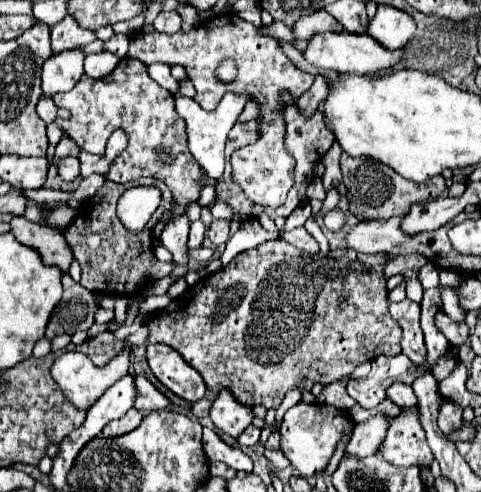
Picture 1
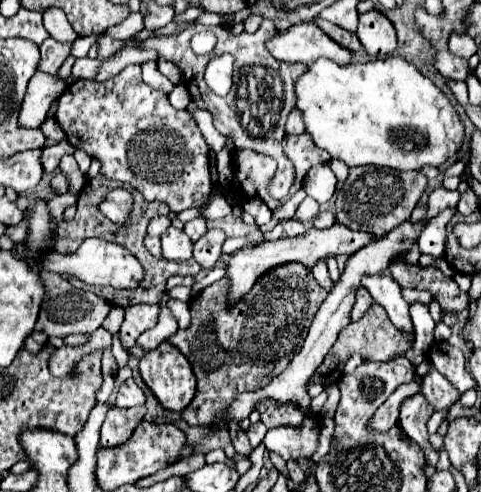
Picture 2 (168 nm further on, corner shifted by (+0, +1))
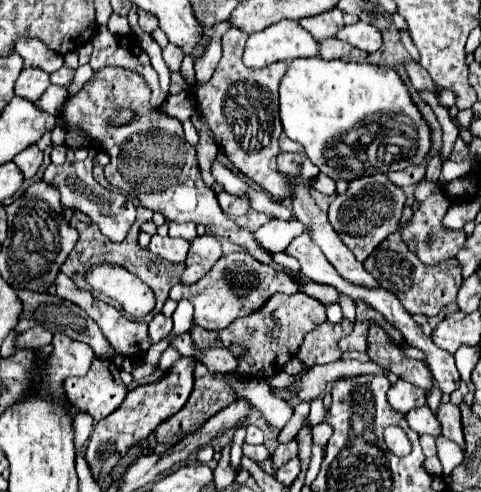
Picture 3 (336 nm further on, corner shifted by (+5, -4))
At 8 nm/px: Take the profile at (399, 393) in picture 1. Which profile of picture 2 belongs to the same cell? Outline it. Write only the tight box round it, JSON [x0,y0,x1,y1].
[399,393,437,465]

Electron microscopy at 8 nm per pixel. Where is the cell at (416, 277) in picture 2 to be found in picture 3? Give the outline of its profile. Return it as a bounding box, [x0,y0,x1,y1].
[364,228,462,316]

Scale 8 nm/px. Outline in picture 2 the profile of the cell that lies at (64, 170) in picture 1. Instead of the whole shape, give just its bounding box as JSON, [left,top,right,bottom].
[41,141,75,173]

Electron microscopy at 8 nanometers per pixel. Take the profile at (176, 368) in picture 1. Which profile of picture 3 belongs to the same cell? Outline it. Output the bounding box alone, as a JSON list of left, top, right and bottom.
[86,356,194,476]

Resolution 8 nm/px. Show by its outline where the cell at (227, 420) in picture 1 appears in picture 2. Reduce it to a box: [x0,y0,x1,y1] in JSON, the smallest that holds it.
[229,421,253,457]

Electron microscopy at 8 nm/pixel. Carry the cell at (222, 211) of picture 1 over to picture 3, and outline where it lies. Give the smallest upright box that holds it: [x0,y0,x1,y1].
[254,218,306,252]

